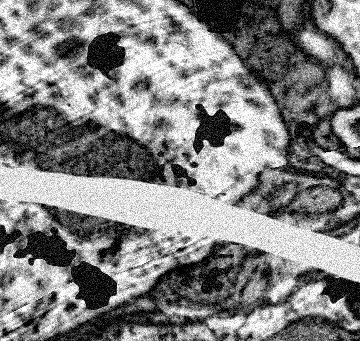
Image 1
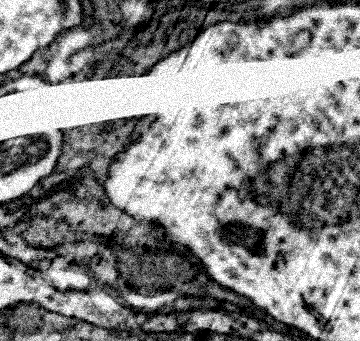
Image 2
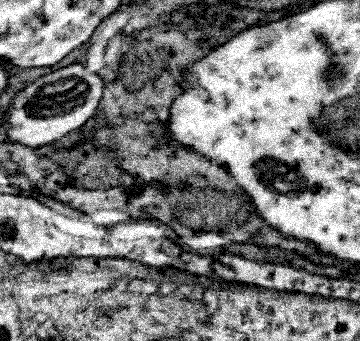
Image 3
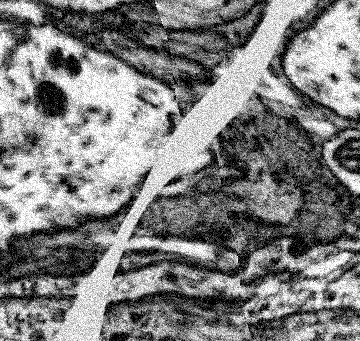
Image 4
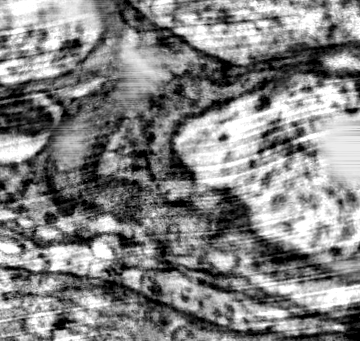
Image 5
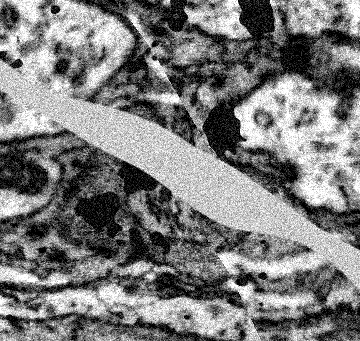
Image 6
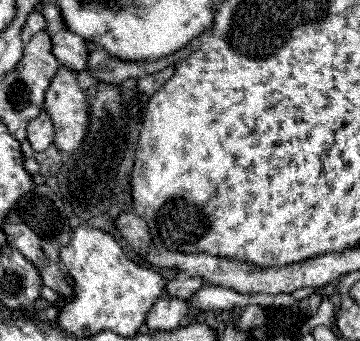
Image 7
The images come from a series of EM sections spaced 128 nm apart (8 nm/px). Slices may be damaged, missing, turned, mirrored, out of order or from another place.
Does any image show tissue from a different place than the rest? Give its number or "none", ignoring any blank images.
7

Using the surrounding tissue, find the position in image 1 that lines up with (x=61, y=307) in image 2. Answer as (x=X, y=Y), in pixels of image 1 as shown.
(x=275, y=320)

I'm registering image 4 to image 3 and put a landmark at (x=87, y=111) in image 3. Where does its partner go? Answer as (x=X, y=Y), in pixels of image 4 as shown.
(x=346, y=175)

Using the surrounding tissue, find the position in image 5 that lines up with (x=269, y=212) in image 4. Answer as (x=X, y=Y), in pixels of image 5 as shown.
(x=103, y=188)

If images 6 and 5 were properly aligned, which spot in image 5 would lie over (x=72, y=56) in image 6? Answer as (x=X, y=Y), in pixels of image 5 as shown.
(x=70, y=30)

